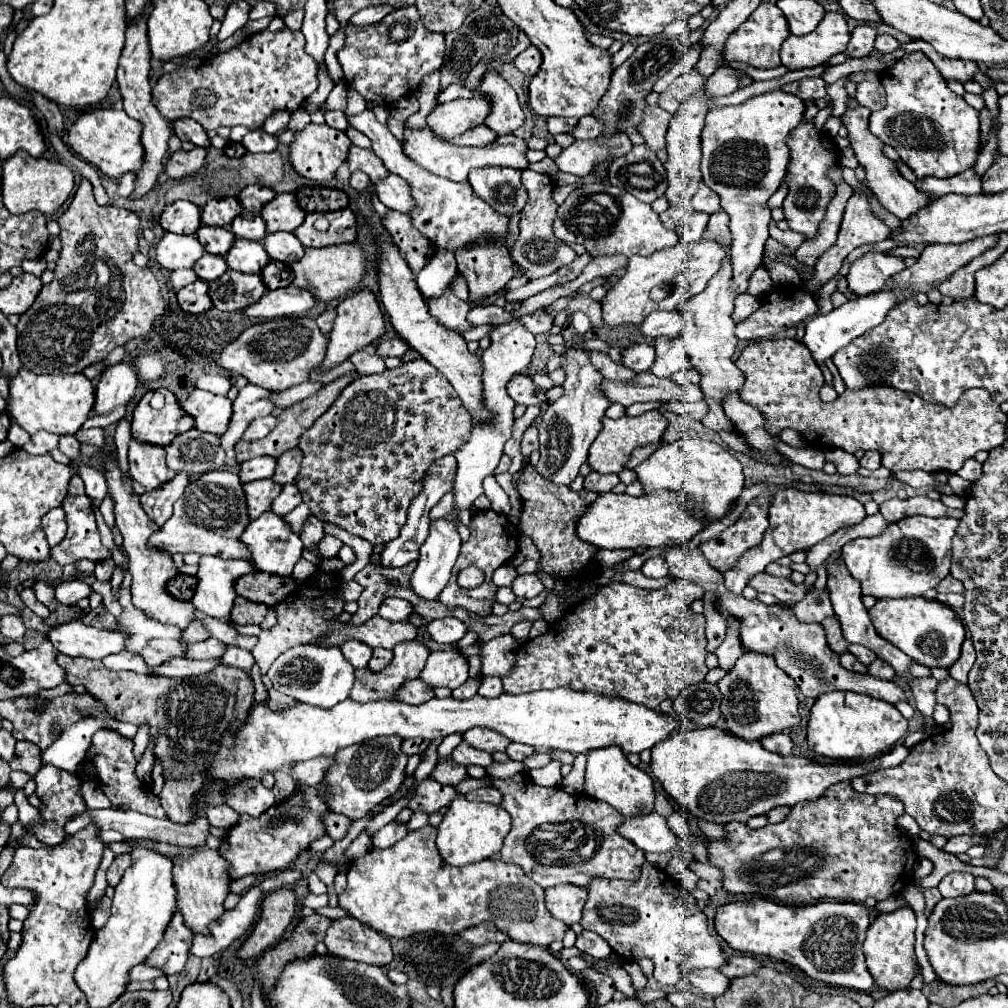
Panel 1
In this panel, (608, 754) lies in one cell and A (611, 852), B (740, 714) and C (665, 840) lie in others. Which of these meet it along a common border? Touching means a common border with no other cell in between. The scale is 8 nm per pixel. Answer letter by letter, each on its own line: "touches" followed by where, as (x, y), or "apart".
A: touches (605, 803)
B: apart
C: touches (639, 814)

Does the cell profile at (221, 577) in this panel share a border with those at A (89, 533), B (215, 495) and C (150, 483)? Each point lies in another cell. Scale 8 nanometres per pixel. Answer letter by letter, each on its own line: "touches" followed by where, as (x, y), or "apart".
A: apart
B: touches (224, 557)
C: apart

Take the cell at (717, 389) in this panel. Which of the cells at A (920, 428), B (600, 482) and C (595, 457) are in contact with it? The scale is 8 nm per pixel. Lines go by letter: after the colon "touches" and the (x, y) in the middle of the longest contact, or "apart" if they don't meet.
A: touches (742, 374)
B: apart
C: apart

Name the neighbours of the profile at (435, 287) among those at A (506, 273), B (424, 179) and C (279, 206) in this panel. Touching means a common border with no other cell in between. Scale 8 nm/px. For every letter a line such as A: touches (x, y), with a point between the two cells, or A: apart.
A: touches (456, 264)
B: touches (445, 249)
C: apart

